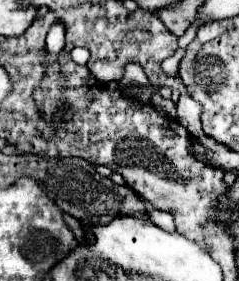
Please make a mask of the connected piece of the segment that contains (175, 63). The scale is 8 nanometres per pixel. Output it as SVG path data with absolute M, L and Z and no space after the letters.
M181 48L177 49L177 51L175 52L173 56L165 59L161 63L161 67L163 71L165 71L165 73L171 76L178 75L178 66L179 66L181 59L183 58L185 54L185 50L186 49L181 49Z

